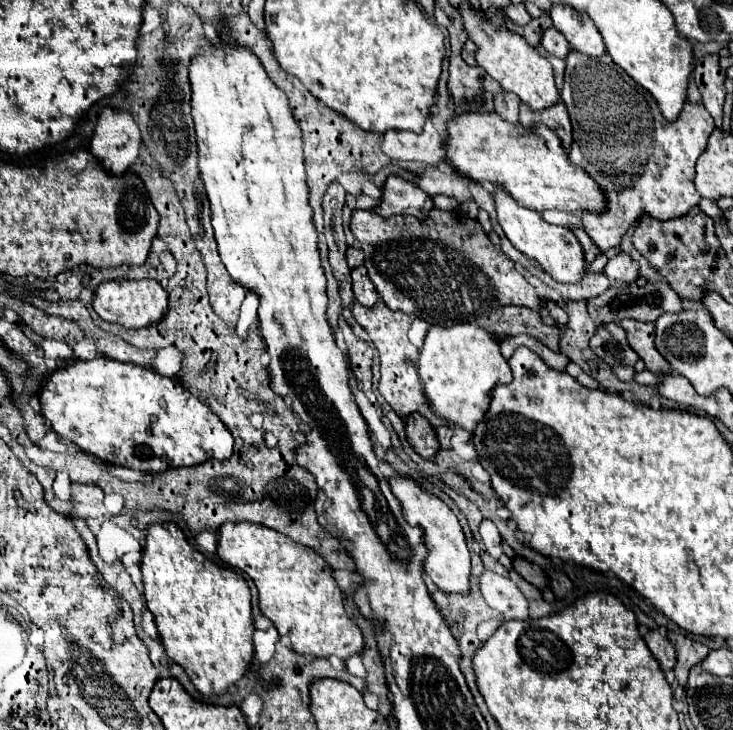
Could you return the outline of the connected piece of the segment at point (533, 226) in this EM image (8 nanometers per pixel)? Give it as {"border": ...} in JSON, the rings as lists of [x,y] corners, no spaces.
{"border":[[[501,187],[493,193],[495,197],[495,207],[497,207],[497,219],[507,235],[507,239],[513,243],[517,251],[527,255],[529,259],[537,261],[545,273],[549,273],[555,281],[559,283],[579,283],[587,271],[587,263],[583,257],[581,243],[573,235],[571,229],[559,227],[559,225],[549,225],[539,211],[531,211],[525,207],[519,207]]]}

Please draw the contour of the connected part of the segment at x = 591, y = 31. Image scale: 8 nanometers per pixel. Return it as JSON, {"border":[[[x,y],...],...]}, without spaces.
{"border":[[[553,5],[549,15],[555,29],[563,33],[563,37],[571,43],[573,49],[591,57],[599,57],[605,53],[605,43],[589,17],[579,15],[567,5]]]}

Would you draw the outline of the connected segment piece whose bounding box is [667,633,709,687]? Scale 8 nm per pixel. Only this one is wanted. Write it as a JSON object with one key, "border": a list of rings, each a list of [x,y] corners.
{"border":[[[669,633],[667,639],[673,643],[675,651],[677,651],[677,665],[675,665],[675,679],[679,681],[681,687],[685,687],[687,683],[687,677],[689,677],[689,669],[697,663],[701,663],[707,653],[709,653],[709,647],[687,637],[687,635],[681,635],[681,633]]]}

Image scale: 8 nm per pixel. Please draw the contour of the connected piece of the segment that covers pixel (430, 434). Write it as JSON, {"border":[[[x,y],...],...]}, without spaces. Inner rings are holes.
{"border":[[[411,413],[405,417],[405,433],[407,433],[407,441],[421,457],[431,459],[439,451],[435,429],[419,413]]]}

